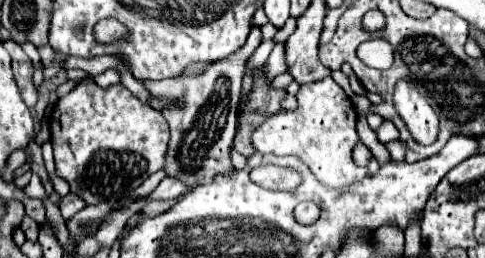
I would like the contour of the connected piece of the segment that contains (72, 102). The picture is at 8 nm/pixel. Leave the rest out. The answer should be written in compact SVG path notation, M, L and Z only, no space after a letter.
M83 79L83 81L79 81L79 83L75 85L73 91L69 91L67 95L63 95L63 97L55 103L53 113L51 113L51 141L53 141L53 153L55 153L57 175L63 177L63 179L71 185L71 191L77 193L77 195L81 195L87 205L97 205L97 203L101 203L101 201L105 201L105 199L119 199L119 197L125 197L127 193L131 193L133 189L137 189L149 175L153 175L155 171L163 169L163 165L165 165L167 141L169 141L169 125L167 125L167 121L163 119L161 111L151 109L151 107L147 107L145 103L141 103L141 101L139 101L129 89L125 89L121 83L103 89L103 87L99 87L93 79Z

